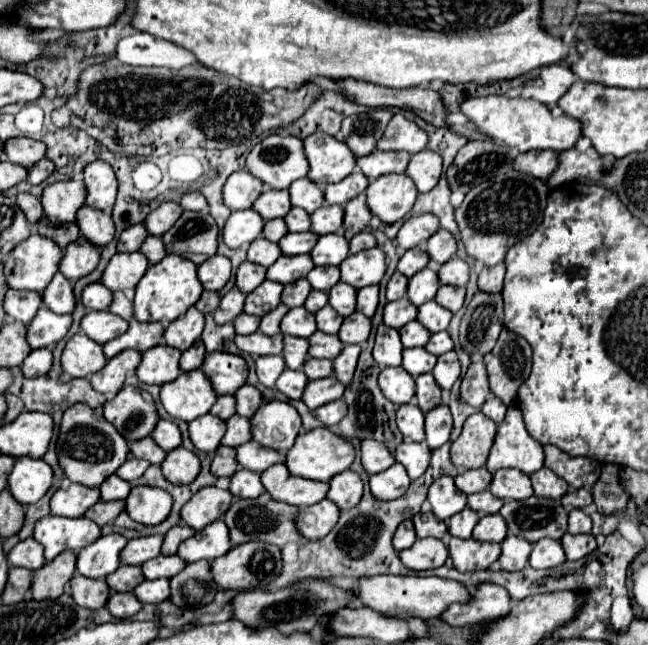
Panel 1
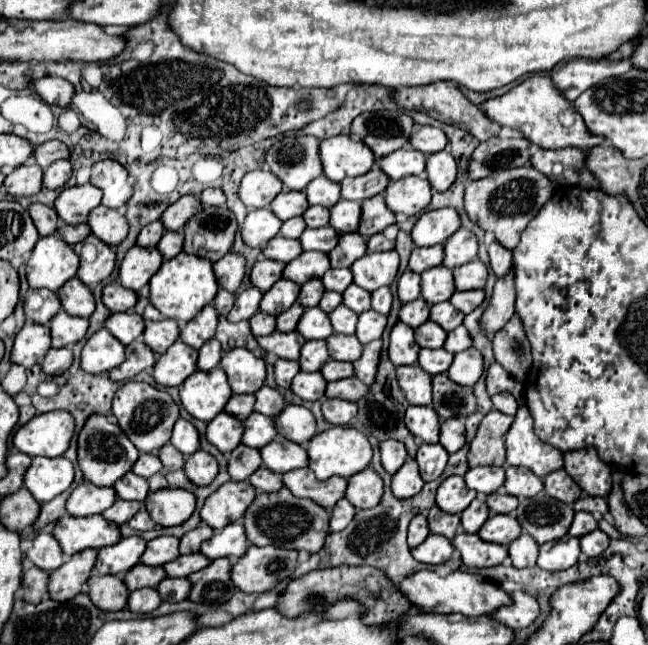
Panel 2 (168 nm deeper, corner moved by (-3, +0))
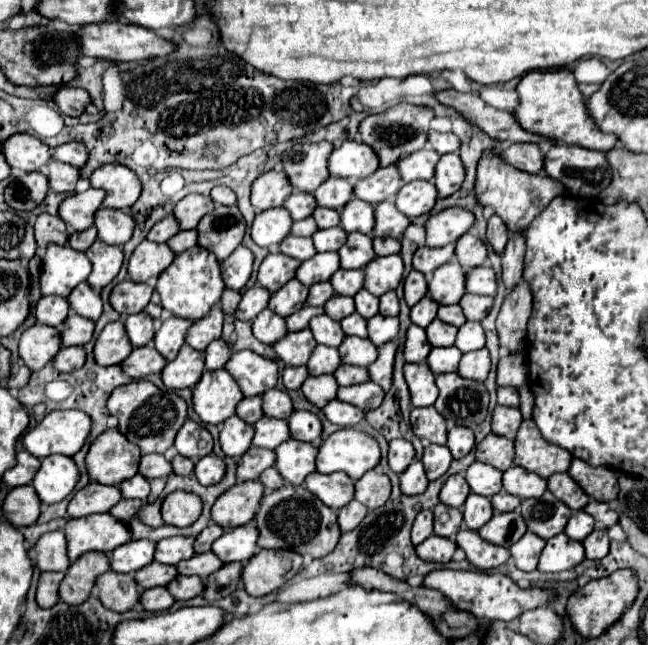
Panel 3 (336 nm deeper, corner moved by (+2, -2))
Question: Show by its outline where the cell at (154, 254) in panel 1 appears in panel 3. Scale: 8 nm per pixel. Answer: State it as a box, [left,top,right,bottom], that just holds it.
[168,230,198,254]

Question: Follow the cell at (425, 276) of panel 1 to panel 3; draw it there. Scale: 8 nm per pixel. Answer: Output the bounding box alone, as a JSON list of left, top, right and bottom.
[428,260,466,304]

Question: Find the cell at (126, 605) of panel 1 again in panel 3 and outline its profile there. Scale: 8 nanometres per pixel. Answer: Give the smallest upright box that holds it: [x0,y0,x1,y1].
[140,586,176,612]

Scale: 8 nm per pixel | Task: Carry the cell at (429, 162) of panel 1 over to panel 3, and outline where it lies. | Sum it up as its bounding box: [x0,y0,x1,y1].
[434,154,466,196]

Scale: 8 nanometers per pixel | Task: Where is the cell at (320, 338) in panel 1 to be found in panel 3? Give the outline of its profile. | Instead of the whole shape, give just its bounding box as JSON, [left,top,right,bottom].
[338,336,378,368]

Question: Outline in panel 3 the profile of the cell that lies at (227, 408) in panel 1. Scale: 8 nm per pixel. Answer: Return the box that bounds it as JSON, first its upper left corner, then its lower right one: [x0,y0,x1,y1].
[236,396,264,424]

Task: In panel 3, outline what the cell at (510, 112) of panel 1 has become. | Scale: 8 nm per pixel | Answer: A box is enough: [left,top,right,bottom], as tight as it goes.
[514,68,618,152]

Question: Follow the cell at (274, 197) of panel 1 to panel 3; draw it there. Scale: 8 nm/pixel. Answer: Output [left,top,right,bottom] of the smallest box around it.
[284,192,318,220]

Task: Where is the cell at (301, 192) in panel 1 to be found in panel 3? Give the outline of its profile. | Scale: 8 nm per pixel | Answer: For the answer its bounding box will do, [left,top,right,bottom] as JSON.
[314,176,354,208]

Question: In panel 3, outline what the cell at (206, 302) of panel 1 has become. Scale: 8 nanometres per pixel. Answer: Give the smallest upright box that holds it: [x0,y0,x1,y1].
[220,290,242,314]

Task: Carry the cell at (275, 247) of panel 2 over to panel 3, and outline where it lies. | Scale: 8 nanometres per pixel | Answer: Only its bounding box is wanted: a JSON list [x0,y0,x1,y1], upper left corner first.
[280,236,316,260]

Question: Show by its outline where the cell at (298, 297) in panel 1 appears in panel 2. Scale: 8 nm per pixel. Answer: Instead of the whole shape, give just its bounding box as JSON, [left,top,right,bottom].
[299,278,325,306]

